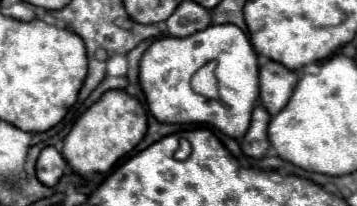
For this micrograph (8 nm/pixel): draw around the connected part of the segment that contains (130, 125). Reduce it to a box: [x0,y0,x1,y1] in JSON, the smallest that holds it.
[63,90,147,176]

